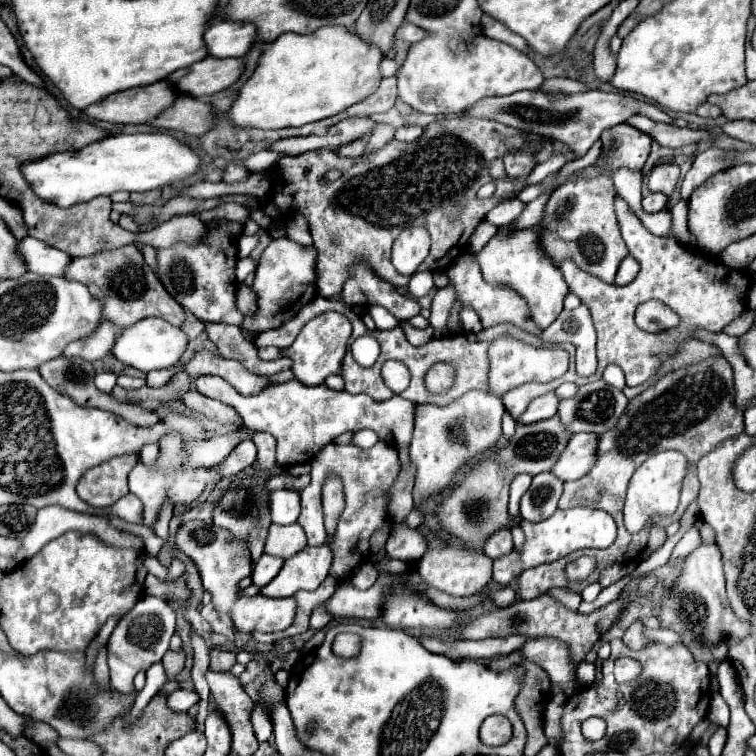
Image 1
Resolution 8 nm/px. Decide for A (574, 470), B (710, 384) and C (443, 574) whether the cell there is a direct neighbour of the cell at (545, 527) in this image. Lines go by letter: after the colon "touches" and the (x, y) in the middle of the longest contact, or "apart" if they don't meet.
A: apart
B: touches (598, 509)
C: touches (492, 572)

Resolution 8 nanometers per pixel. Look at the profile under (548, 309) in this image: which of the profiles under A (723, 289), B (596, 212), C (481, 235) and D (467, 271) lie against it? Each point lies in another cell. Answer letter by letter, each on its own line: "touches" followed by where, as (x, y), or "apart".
A: touches (564, 278)
B: touches (545, 249)
C: touches (485, 243)
D: touches (511, 288)

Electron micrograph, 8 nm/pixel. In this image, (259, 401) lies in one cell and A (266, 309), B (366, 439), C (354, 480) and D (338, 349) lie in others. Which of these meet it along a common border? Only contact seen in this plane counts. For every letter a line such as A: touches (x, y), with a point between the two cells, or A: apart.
A: apart
B: touches (369, 429)
C: touches (320, 450)
D: touches (307, 384)

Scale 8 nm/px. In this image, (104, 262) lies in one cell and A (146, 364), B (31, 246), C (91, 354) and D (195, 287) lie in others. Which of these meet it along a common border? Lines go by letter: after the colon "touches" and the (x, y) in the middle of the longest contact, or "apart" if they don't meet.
A: touches (154, 317)
B: touches (66, 266)
C: touches (112, 323)
D: touches (170, 292)

